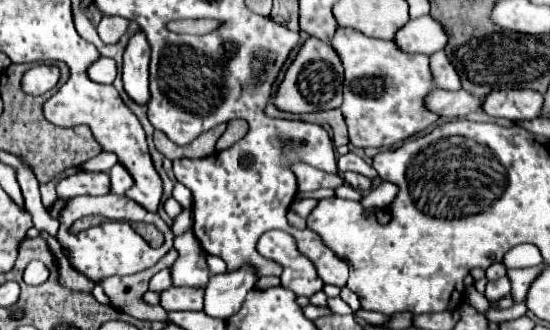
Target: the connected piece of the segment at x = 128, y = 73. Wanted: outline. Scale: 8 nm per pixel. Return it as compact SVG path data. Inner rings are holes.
M138 33L130 39L130 43L126 47L124 69L122 69L124 91L138 105L146 105L150 101L148 63L150 63L150 45L148 45L144 33Z

